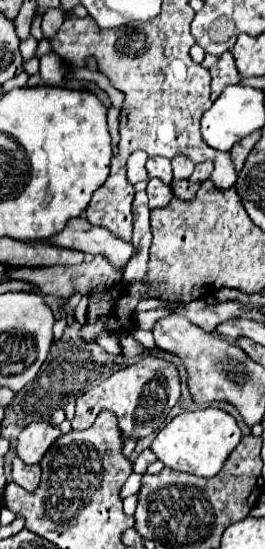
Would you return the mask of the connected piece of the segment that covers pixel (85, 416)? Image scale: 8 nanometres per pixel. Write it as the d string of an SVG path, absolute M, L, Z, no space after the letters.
M148 354L140 362L126 366L106 378L102 384L94 386L92 390L84 392L76 402L76 416L72 420L74 430L90 428L102 408L112 410L118 416L118 426L126 438L144 438L154 430L160 430L170 414L172 406L180 398L180 374L178 368L156 356Z

